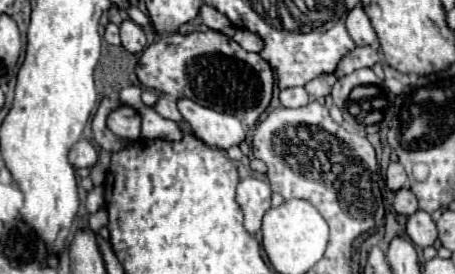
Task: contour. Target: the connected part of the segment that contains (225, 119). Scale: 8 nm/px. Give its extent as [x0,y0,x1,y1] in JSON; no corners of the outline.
[178,99,246,149]

